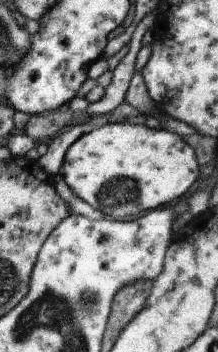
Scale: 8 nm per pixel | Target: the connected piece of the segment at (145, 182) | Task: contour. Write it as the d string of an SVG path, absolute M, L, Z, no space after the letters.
M120 122L82 133L66 149L60 174L72 193L113 220L172 204L198 177L194 150L175 133Z

